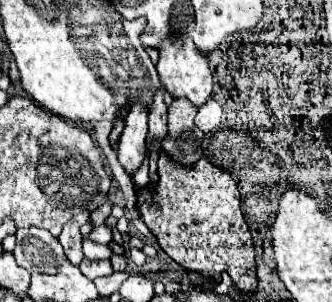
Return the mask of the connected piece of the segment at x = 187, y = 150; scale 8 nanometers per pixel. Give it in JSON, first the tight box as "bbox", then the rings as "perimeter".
{"bbox":[161,99,203,165],"perimeter":[[[175,99],[169,107],[169,135],[163,139],[161,149],[179,165],[193,165],[203,157],[203,131],[193,123],[195,113],[197,107],[189,99]]]}

